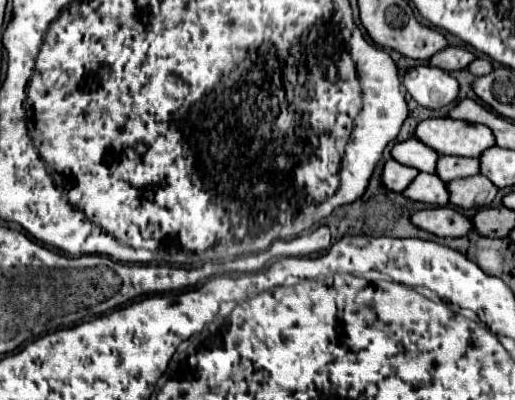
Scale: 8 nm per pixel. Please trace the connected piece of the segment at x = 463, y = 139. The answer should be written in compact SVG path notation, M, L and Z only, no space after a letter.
M451 118L423 120L417 126L415 136L433 150L437 150L439 154L451 156L479 158L487 148L495 144L491 128Z

